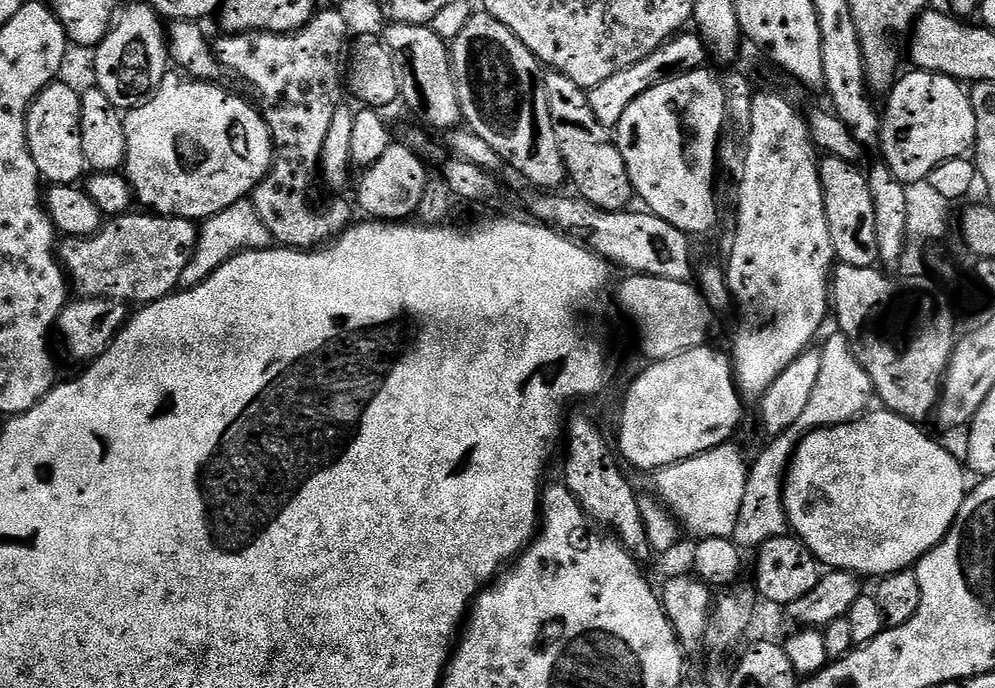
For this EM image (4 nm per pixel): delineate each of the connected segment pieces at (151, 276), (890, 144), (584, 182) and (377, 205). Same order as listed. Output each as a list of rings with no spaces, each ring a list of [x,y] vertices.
[[[159,214],[132,215],[109,219],[93,236],[68,238],[59,245],[59,259],[64,265],[71,287],[75,291],[77,288],[81,297],[122,300],[132,306],[147,306],[164,296],[173,295],[180,288],[182,270],[186,270],[186,262],[190,262],[190,258],[196,253],[197,225],[191,220]]]
[[[921,72],[901,75],[891,92],[887,93],[888,105],[882,108],[880,121],[880,146],[882,159],[887,162],[889,170],[899,178],[905,186],[913,186],[927,181],[928,175],[942,162],[950,158],[971,153],[976,143],[976,119],[972,97],[966,91],[965,85],[959,80],[943,76],[937,72]]]
[[[549,71],[544,78],[546,98],[550,102],[550,122],[554,122],[554,138],[562,150],[568,180],[576,183],[575,191],[583,199],[607,212],[623,212],[634,200],[632,182],[626,162],[618,150],[609,129],[602,126],[590,106],[587,91],[578,82],[566,78],[564,72]]]
[[[394,142],[390,146],[390,150],[386,150],[386,154],[382,154],[382,158],[378,158],[378,162],[374,162],[370,167],[363,169],[362,175],[364,176],[360,180],[360,185],[357,186],[356,188],[356,200],[355,203],[358,205],[360,203],[360,208],[362,211],[365,212],[366,215],[365,217],[371,218],[373,221],[376,222],[404,222],[407,221],[409,218],[415,217],[417,215],[417,212],[419,210],[419,204],[422,202],[422,196],[423,196],[423,191],[427,189],[427,184],[430,179],[430,173],[427,172],[426,169],[426,164],[425,161],[421,160],[420,157],[415,156],[414,153],[412,153],[408,149],[407,143],[404,142]]]

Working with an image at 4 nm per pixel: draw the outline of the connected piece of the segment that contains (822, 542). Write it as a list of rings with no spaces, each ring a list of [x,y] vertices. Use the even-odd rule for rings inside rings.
[[[887,410],[879,411],[869,411],[867,414],[853,419],[851,423],[821,427],[809,432],[796,446],[796,452],[788,463],[787,475],[784,478],[784,508],[791,531],[816,555],[821,565],[841,572],[854,572],[864,578],[867,578],[867,576],[883,578],[895,572],[900,572],[904,568],[912,568],[919,564],[921,558],[930,549],[937,548],[944,541],[945,534],[951,530],[952,523],[956,520],[958,513],[960,513],[960,508],[964,504],[966,495],[966,487],[964,488],[964,472],[966,473],[966,468],[961,461],[961,465],[956,461],[954,453],[947,452],[938,441],[931,440],[920,429],[923,427],[917,421],[907,420],[906,417]]]

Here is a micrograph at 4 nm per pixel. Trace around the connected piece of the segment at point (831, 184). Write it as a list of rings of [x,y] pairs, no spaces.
[[[825,155],[820,160],[820,181],[830,226],[830,242],[836,251],[836,260],[855,268],[871,268],[880,259],[878,230],[874,222],[874,198],[870,198],[867,175],[858,169],[855,163]]]

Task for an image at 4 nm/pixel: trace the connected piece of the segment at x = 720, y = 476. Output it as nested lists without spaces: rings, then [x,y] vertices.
[[[729,442],[702,455],[680,460],[655,473],[657,497],[672,512],[680,526],[699,539],[729,539],[736,528],[749,467],[741,452]]]

